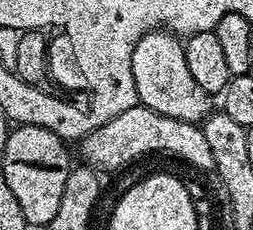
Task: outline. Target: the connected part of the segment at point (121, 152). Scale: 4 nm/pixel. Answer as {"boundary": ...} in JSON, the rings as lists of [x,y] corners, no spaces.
{"boundary":[[[134,104],[127,112],[119,112],[107,124],[93,130],[80,139],[82,163],[96,168],[98,171],[117,170],[144,154],[170,154],[173,158],[182,158],[189,166],[197,170],[213,170],[213,157],[207,139],[203,137],[200,125],[195,122],[171,120],[171,116],[163,116],[151,108]]]}

